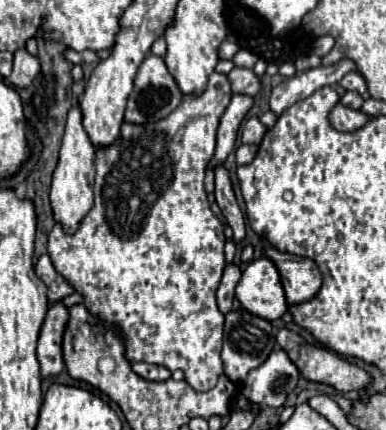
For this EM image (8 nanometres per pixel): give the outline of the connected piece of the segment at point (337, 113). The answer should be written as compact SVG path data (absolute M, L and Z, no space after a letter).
M336 104L336 108L330 112L330 122L340 132L360 130L368 124L368 120L370 120L368 114L364 114L362 110L352 110L344 104Z

